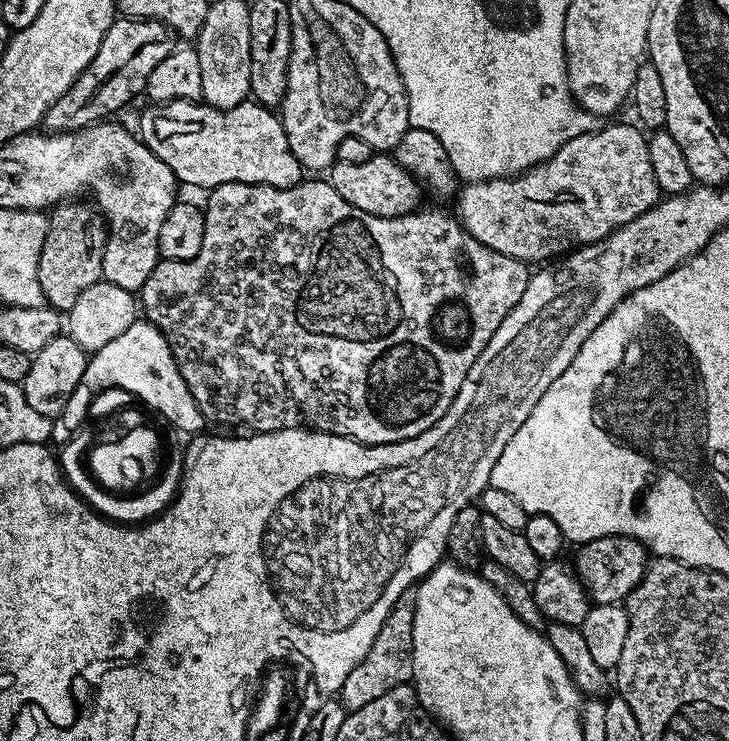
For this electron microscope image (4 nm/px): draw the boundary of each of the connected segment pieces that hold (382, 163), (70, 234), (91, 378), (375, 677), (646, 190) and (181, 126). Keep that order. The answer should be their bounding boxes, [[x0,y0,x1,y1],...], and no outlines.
[[330,154,421,216],[38,202,106,310],[80,318,206,434],[338,590,416,712],[459,124,662,262],[139,98,305,190]]

